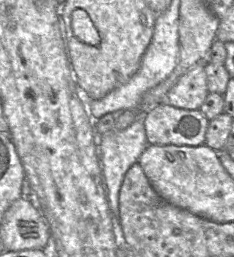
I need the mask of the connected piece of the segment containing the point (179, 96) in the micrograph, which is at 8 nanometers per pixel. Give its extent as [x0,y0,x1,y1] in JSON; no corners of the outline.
[166,64,209,110]

